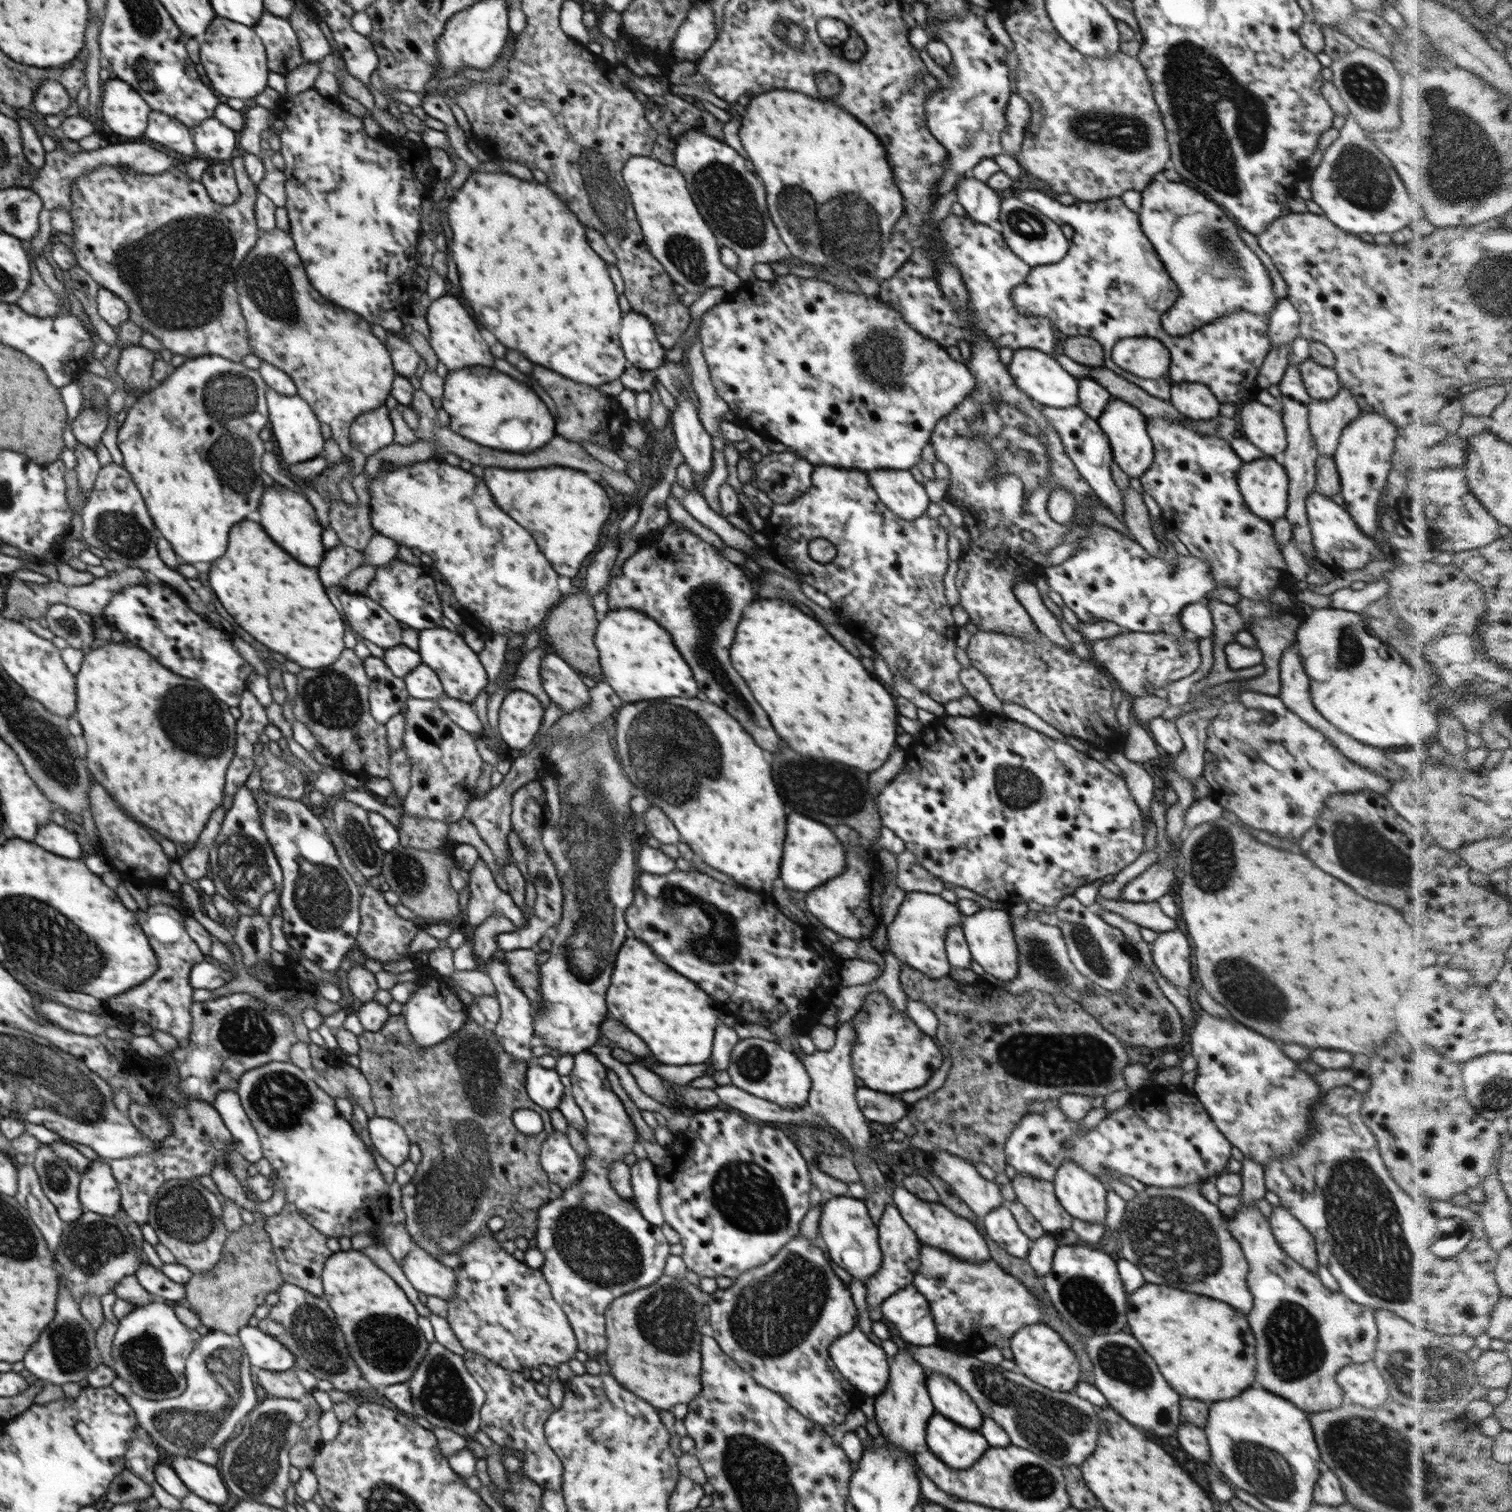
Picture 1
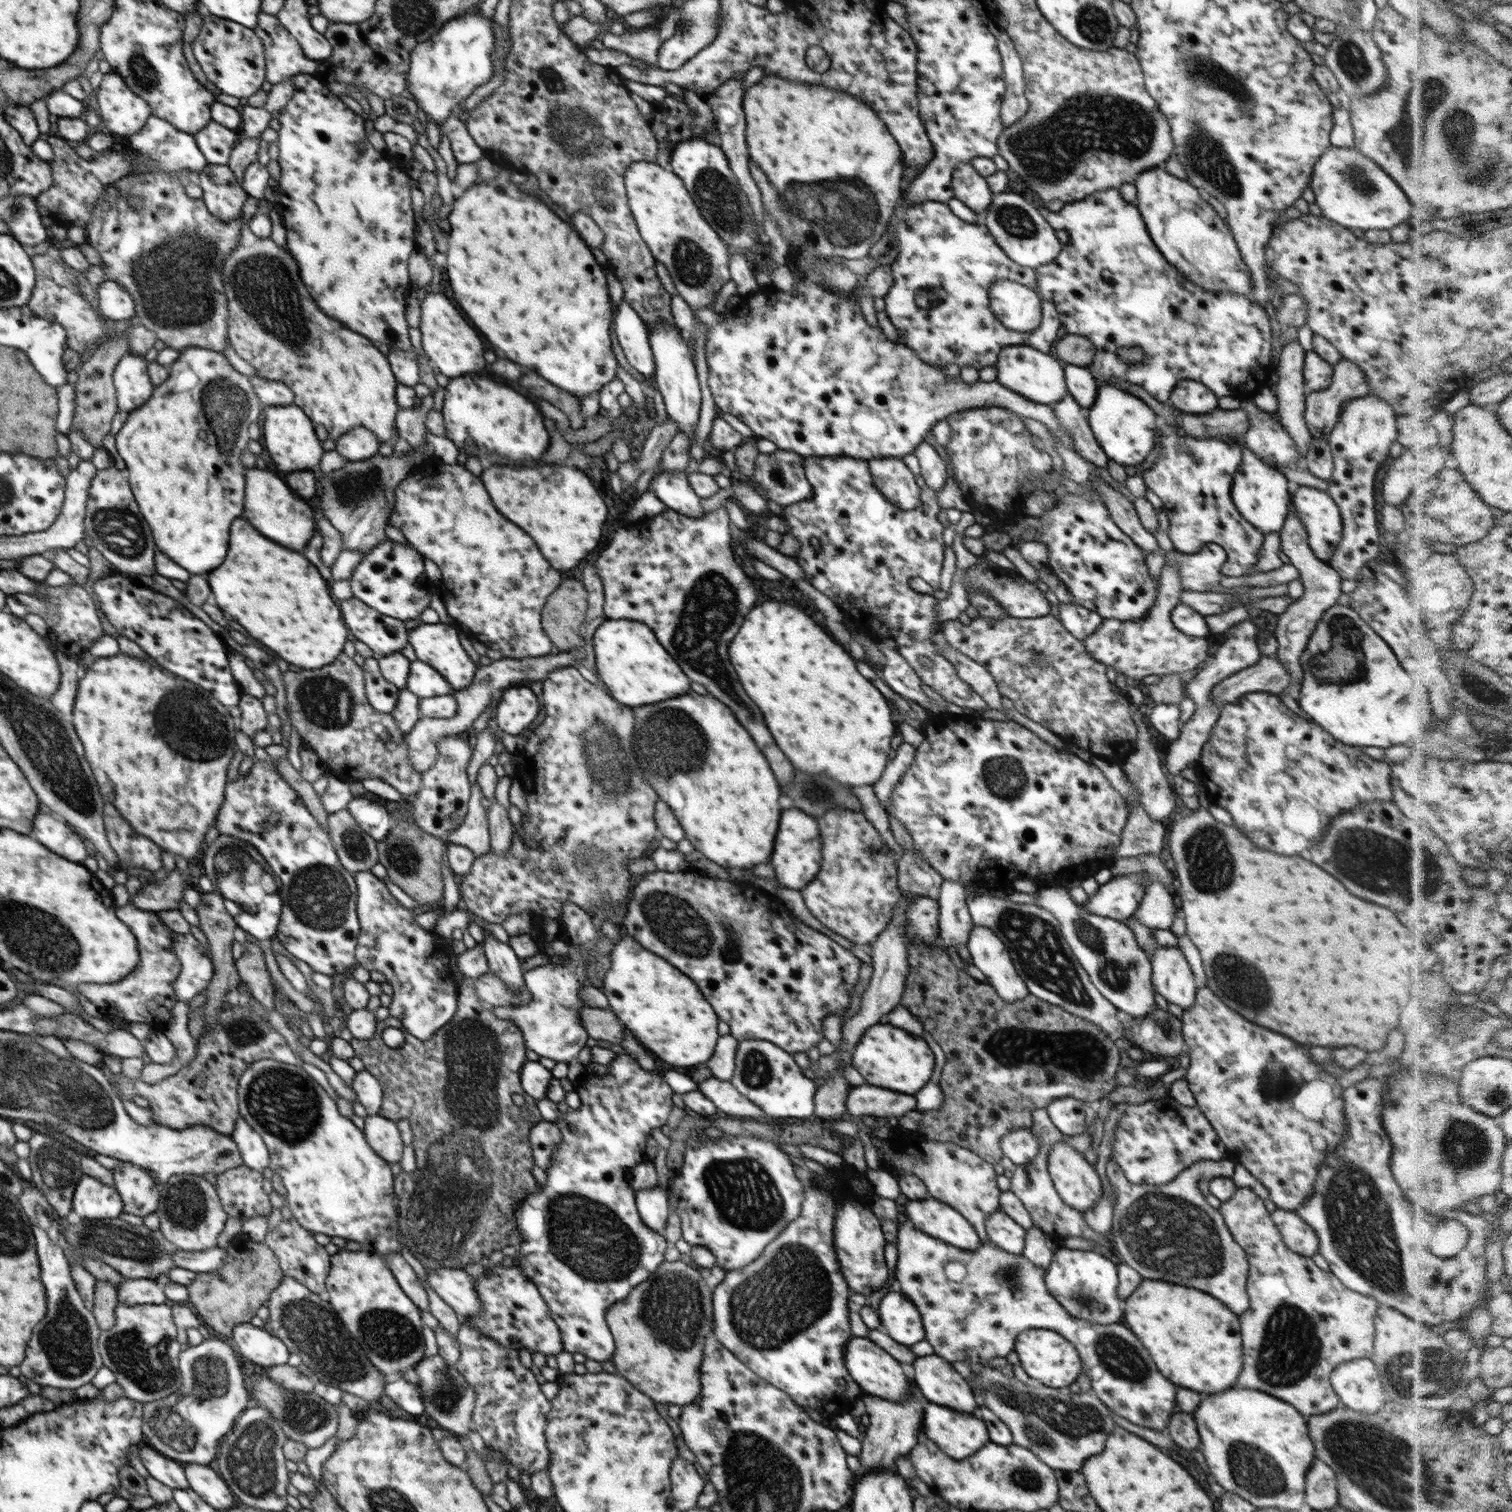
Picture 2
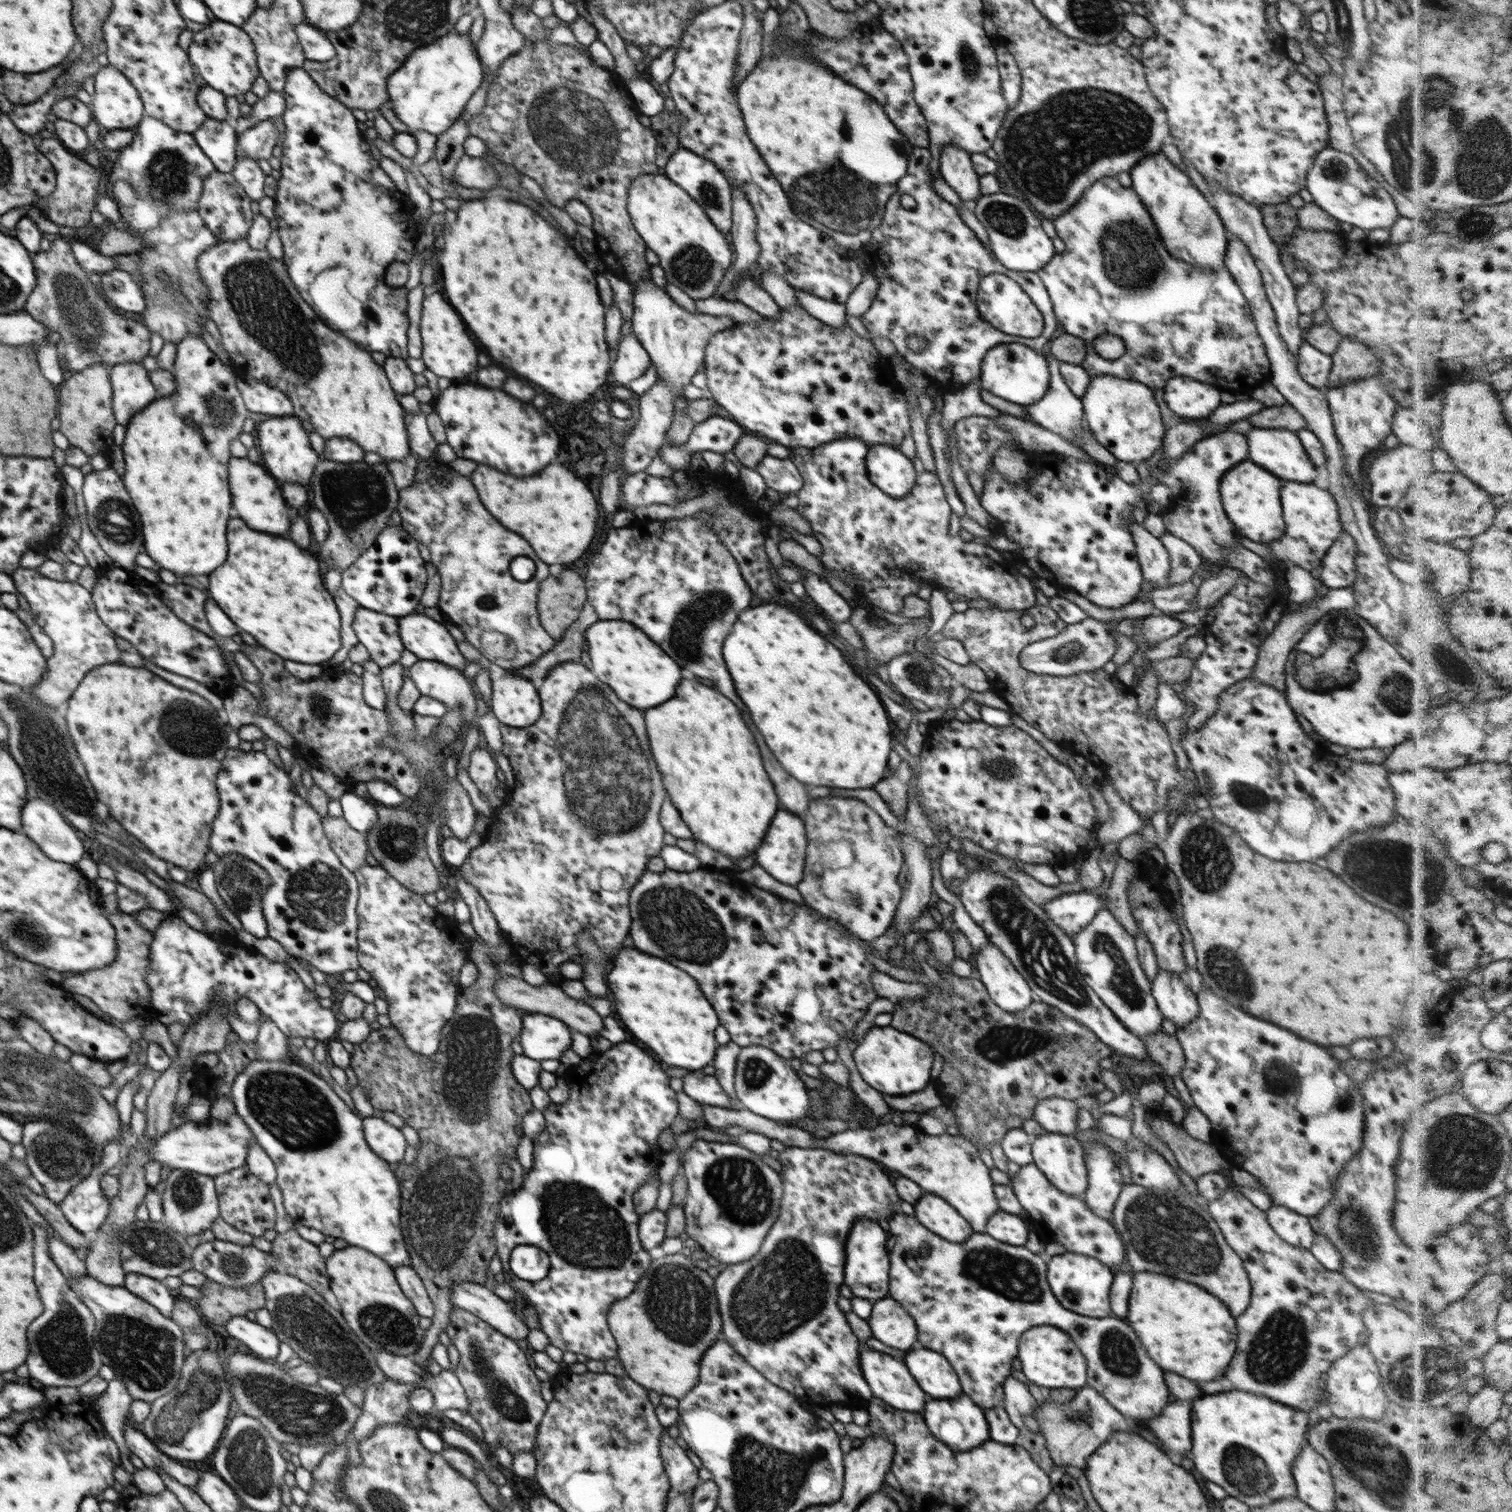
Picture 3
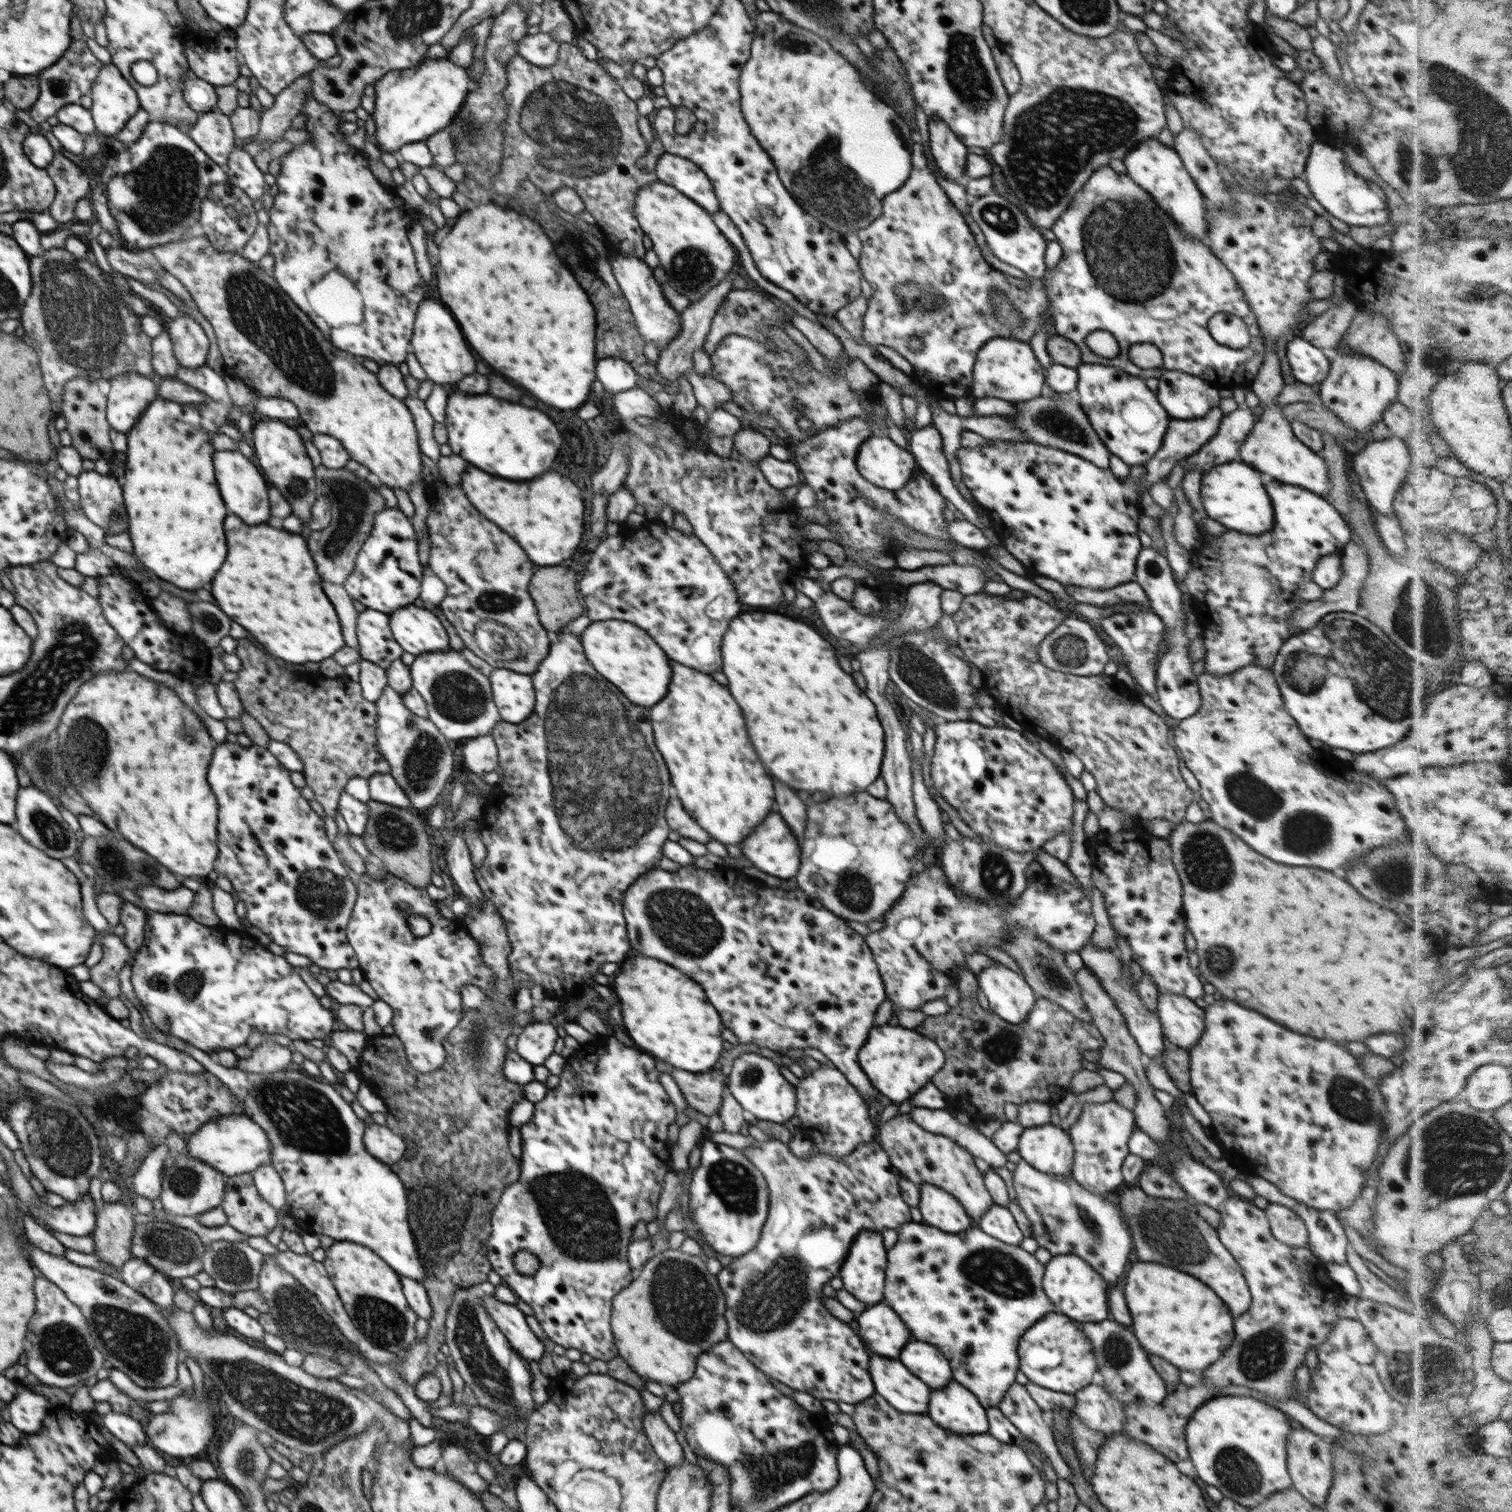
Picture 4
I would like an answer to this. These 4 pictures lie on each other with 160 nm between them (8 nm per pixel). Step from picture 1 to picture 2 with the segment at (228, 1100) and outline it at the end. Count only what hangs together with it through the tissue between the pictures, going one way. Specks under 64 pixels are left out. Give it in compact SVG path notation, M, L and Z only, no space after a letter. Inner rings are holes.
M237 1119L230 1135L240 1150L243 1165L261 1173L270 1166L270 1154L263 1138L244 1119Z

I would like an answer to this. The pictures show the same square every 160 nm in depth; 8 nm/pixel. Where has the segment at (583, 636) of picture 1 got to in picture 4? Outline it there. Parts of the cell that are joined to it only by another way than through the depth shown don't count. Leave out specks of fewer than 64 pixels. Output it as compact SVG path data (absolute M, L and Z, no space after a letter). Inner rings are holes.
M564 564L540 568L532 576L529 593L534 599L539 621L547 631L560 632L566 628L569 622L586 614L586 608L578 590L577 581L579 577L575 571L570 570L570 567L566 568Z

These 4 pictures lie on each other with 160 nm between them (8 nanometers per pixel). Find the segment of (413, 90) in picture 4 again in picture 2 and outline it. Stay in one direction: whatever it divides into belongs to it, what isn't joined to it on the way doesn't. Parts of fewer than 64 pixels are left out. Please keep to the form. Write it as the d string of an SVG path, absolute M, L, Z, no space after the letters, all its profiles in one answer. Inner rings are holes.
M468 10L468 12L454 17L453 19L448 20L442 28L440 28L439 31L436 31L428 40L425 40L425 42L418 43L414 48L413 51L411 52L411 63L409 71L407 72L407 90L406 90L406 95L409 96L409 98L412 98L412 100L418 101L418 104L422 106L424 109L424 112L429 119L432 118L432 120L435 120L436 124L438 125L440 131L441 131L441 143L439 144L439 148L437 151L439 154L442 156L442 158L446 161L447 164L447 175L449 176L450 180L452 180L452 184L454 185L455 183L453 182L455 176L456 176L456 169L459 165L457 160L455 159L455 156L453 155L453 150L451 149L451 142L449 141L449 138L446 136L446 133L441 130L441 124L446 120L446 118L450 117L452 112L452 108L454 106L458 105L459 102L464 100L465 98L468 98L472 94L472 91L476 88L479 87L480 85L488 82L491 79L491 76L493 75L493 72L495 72L495 68L493 67L493 62L491 61L491 56L495 47L495 34L493 31L493 19L491 18L491 15L487 15L484 13L482 10L475 13L472 10Z

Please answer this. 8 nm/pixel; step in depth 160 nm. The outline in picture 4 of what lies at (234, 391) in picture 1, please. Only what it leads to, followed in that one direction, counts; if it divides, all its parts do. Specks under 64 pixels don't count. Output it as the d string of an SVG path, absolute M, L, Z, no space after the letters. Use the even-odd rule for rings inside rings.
M181 312L173 322L166 325L166 332L173 344L173 353L180 366L200 368L206 365L209 341L198 322ZM207 395L205 404L202 405L182 404L157 397L134 428L126 433L124 504L132 522L128 533L134 552L156 578L190 592L202 588L204 584L210 584L226 558L226 506L216 486L212 460L215 451L213 436L219 434L218 426L231 423L227 416L228 407Z

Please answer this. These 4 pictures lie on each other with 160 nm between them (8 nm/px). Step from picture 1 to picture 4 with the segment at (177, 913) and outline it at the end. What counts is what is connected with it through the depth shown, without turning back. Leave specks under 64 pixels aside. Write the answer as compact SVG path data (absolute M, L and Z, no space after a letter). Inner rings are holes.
M114 933L104 935L100 943L103 957L95 966L90 968L89 980L98 985L107 998L118 998L121 993L118 974L127 962L132 965L135 957L128 952L124 939L114 935Z

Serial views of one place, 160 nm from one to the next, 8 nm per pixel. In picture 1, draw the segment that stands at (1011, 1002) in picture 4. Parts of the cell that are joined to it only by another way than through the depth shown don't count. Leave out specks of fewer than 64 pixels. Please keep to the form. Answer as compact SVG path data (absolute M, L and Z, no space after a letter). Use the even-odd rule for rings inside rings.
M981 908L972 916L963 917L963 933L973 960L1000 980L1015 979L1019 973L1018 948L1014 942L1013 924L1006 909Z

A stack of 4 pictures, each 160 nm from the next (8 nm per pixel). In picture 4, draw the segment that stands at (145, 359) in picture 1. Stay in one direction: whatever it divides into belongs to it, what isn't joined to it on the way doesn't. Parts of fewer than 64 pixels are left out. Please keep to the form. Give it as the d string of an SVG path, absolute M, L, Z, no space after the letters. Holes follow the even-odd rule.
M138 373L114 377L107 395L107 421L112 429L127 433L159 397L159 387Z

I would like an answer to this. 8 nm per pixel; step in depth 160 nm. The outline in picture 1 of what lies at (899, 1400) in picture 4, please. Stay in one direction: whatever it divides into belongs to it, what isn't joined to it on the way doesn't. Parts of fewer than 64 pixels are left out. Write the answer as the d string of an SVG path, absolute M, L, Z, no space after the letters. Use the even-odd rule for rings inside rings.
M855 1326L848 1334L832 1341L829 1355L842 1376L862 1393L876 1398L885 1389L889 1381L890 1360L884 1349L870 1341L859 1326Z

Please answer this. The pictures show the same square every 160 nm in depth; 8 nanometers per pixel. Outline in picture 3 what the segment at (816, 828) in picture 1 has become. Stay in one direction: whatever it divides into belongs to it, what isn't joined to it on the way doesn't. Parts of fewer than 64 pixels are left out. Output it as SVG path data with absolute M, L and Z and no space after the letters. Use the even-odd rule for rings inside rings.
M780 810L772 824L770 824L770 830L764 838L764 842L760 845L760 850L755 852L756 860L758 864L778 880L782 884L789 884L790 886L796 886L803 879L803 870L806 860L806 830L804 830L804 822L786 812L786 810Z

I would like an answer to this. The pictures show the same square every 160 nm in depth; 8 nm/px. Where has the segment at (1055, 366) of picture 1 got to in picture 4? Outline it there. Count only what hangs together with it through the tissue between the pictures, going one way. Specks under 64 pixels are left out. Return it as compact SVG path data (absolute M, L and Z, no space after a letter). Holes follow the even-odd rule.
M994 338L976 353L971 395L978 402L983 398L1001 398L1009 403L1030 401L1046 393L1043 366L1029 342L1020 339Z

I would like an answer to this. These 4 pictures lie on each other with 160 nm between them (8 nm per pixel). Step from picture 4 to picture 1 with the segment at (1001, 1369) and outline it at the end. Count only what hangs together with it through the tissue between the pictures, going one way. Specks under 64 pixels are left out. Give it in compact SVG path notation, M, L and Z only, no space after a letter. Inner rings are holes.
M921 1243L920 1268L912 1280L913 1286L929 1302L938 1333L938 1344L961 1355L977 1356L982 1350L1002 1349L1004 1342L1023 1326L1042 1323L1042 1303L1020 1280L1007 1273L992 1258L984 1262L968 1262L934 1246ZM1125 1329L1114 1334L1081 1335L1094 1367L1094 1386L1112 1407L1134 1426L1158 1436L1170 1436L1180 1426L1180 1396L1158 1372L1156 1362L1146 1354L1138 1340Z

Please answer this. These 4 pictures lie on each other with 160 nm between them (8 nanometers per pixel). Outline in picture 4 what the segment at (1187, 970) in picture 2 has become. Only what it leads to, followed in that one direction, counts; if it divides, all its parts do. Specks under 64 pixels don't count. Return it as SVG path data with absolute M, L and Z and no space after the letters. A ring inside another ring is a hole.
M1160 993L1157 1015L1163 1035L1172 1044L1189 1052L1200 1040L1205 1027L1205 1012L1192 999L1174 993Z

